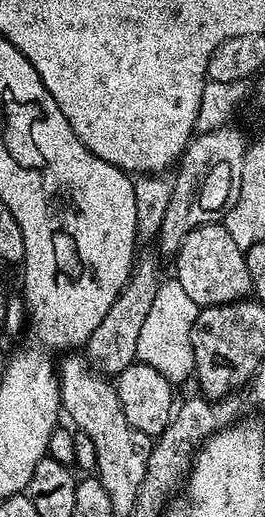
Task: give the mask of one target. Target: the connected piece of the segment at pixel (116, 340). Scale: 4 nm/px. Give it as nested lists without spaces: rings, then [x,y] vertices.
[[[141,251],[135,257],[132,275],[124,284],[118,298],[114,298],[114,306],[110,306],[110,310],[106,310],[106,318],[102,318],[102,322],[98,322],[98,326],[94,329],[94,334],[90,334],[86,345],[88,363],[105,378],[119,376],[122,370],[126,370],[126,366],[130,366],[136,360],[138,334],[142,334],[142,325],[146,322],[146,314],[150,314],[150,305],[154,302],[154,294],[158,294],[162,283],[161,257],[155,251],[153,251],[154,253],[143,252]]]

